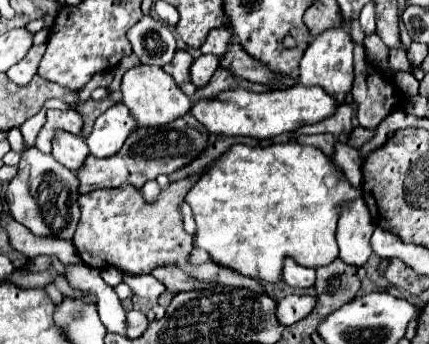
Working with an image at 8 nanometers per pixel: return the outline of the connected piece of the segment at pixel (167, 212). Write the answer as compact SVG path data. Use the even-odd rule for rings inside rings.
M205 171L189 173L185 179L171 181L165 189L161 189L161 197L157 197L157 201L151 203L145 201L141 197L141 191L133 185L119 185L117 189L99 189L81 195L81 219L73 237L73 245L77 247L83 263L97 269L111 265L129 275L145 275L159 265L175 265L201 281L213 281L229 287L245 287L261 293L263 287L257 281L237 275L231 269L215 265L213 261L207 261L199 267L189 265L187 259L193 249L193 237L187 235L183 229L183 217L179 207L185 199L185 193L191 189L193 181L201 177L201 173Z

